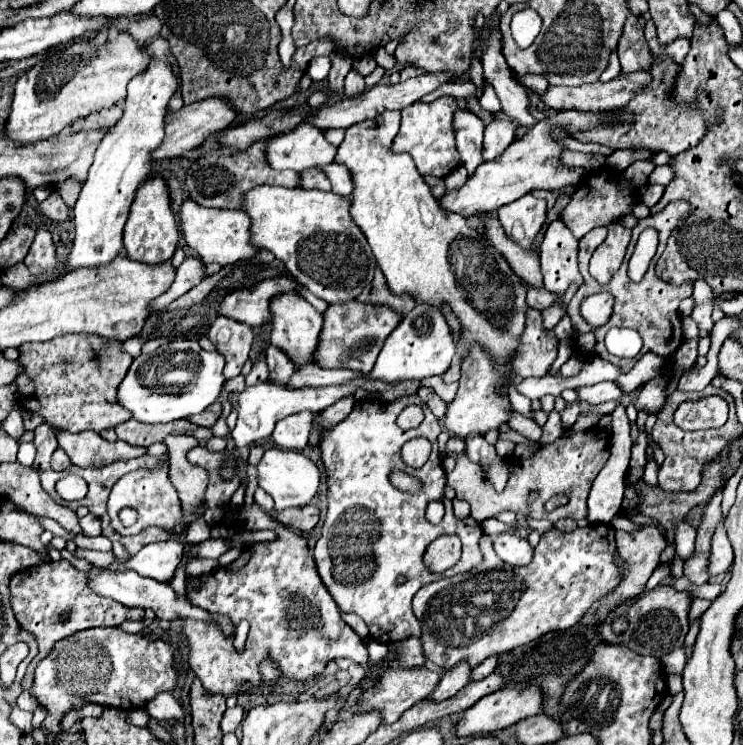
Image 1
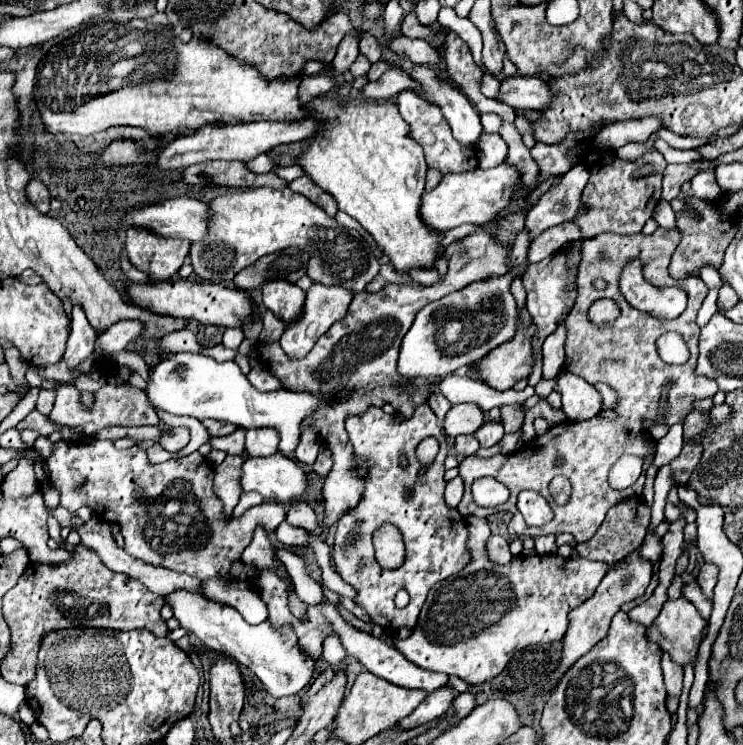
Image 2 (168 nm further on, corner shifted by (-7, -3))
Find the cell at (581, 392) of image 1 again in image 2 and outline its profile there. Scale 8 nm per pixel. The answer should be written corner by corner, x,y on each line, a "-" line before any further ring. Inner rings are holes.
560,372
556,390
562,394
562,410
574,422
594,418
602,410
602,396
600,392
570,372

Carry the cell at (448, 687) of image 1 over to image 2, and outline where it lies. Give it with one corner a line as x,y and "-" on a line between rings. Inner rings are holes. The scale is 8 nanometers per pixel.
450,684
434,690
430,696
424,698
424,702
402,722
398,722
400,728
412,728
418,724
426,724
442,714
446,714
446,710
452,706
454,700
454,688

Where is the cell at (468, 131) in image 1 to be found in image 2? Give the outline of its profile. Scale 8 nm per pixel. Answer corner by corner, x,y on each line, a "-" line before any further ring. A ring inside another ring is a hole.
416,66
410,76
422,84
428,102
442,108
442,114
446,116
454,138
462,146
476,146
482,134
482,124
474,104
470,104
470,100
454,84
450,84
448,80
440,80
428,66

